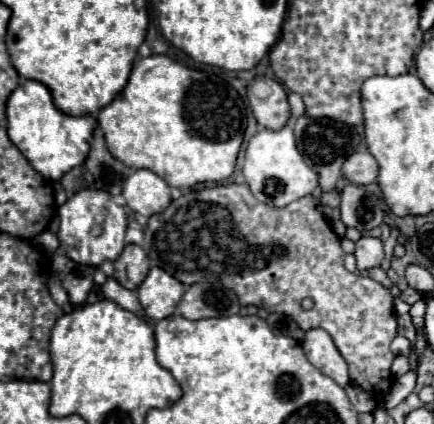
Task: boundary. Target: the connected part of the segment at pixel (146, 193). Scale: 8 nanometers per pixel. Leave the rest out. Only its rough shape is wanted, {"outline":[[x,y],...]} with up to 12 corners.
{"outline":[[137,169],[123,187],[127,207],[151,217],[171,203],[171,187]]}

